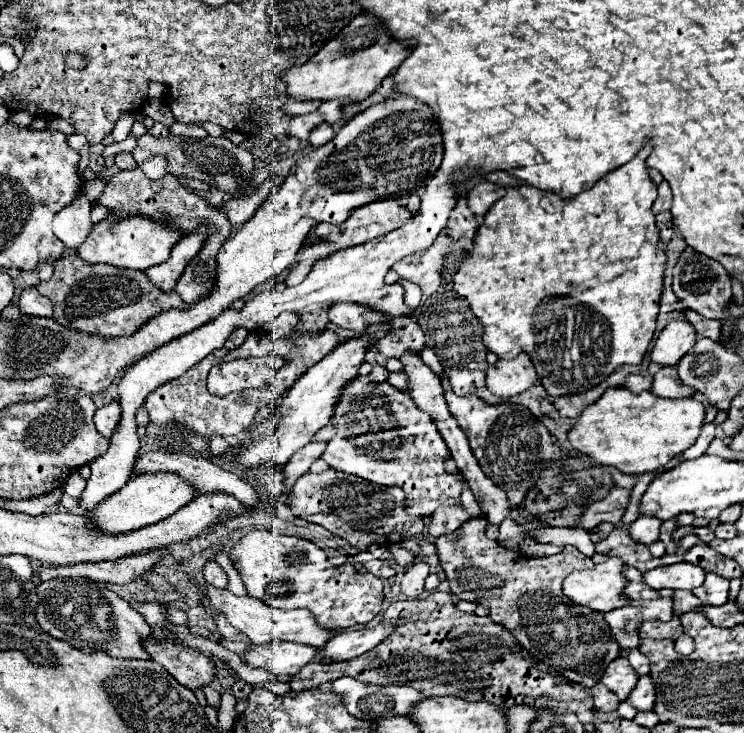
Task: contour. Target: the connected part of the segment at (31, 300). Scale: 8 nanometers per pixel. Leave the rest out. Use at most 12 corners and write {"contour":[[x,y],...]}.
{"contour":[[28,287],[20,295],[20,311],[52,317],[52,301]]}

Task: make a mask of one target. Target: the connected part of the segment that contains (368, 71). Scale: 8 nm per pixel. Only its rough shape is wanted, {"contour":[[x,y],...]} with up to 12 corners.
{"contour":[[370,15],[282,71],[300,101],[358,103],[404,59]]}

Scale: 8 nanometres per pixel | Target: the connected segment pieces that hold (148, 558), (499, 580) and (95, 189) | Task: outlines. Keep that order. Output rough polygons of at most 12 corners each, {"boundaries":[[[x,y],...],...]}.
{"boundaries":[[[160,551],[116,561],[38,569],[40,581],[86,577],[130,583],[162,559]],[[486,519],[436,539],[450,591],[536,659],[594,687],[620,655],[562,581],[576,547],[530,559]],[[100,179],[84,183],[84,195],[98,201],[104,183]]]}

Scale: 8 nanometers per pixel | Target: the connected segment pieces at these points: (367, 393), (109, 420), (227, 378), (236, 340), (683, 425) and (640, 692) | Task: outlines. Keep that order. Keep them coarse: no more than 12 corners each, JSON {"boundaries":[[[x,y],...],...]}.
{"boundaries":[[[356,377],[322,459],[432,515],[448,447],[406,391]],[[120,403],[96,411],[94,425],[110,439],[120,417]],[[276,355],[220,363],[207,388],[224,397],[274,381]],[[238,327],[225,342],[226,349],[236,349],[244,343],[248,329]],[[606,389],[568,439],[628,475],[688,449],[704,405]],[[648,675],[640,677],[628,705],[652,711],[654,685]]]}

